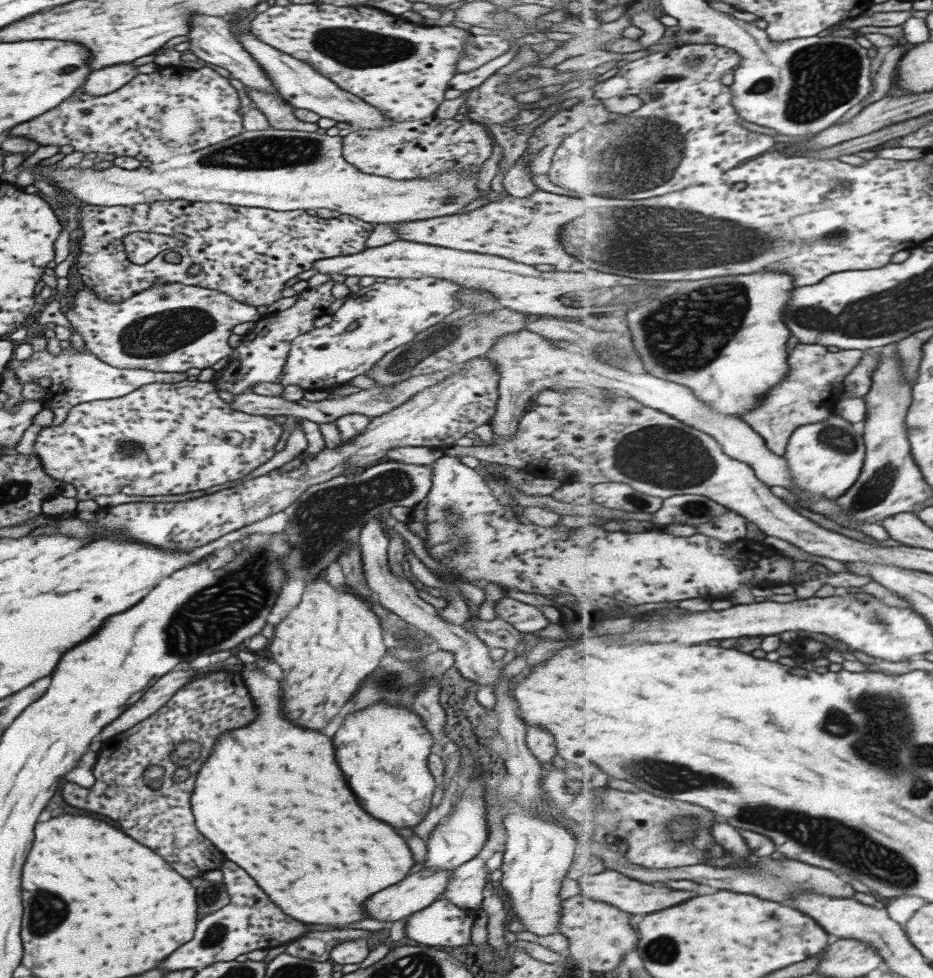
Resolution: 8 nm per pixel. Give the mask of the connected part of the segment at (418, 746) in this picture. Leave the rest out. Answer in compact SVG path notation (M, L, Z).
M371 704L365 710L349 712L333 736L339 770L357 796L357 804L369 816L395 828L413 829L431 809L429 801L438 784L427 770L427 756L434 751L431 744L429 732L413 712L387 704Z

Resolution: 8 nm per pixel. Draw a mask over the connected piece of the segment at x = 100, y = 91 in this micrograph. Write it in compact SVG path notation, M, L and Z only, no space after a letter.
M131 62L112 64L109 68L93 70L87 76L87 80L81 86L81 90L89 96L103 96L121 88L137 73L137 69L133 67Z

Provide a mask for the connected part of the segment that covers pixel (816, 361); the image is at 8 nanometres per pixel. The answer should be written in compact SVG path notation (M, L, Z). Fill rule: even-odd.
M801 344L789 353L789 378L780 387L773 387L763 403L753 412L743 415L742 420L749 423L763 438L767 446L778 455L786 453L791 435L797 427L804 424L825 422L833 416L833 404L843 393L843 382L853 369L861 363L863 351L844 350L829 352L819 344Z

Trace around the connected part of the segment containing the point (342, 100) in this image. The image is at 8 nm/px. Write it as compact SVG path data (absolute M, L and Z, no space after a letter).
M249 30L240 37L234 36L234 39L237 39L238 43L241 43L241 46L249 52L251 58L259 63L266 77L271 79L277 94L291 107L311 110L317 116L330 118L335 122L346 122L355 131L365 128L380 128L392 122L374 106L367 104L350 92L341 90L333 81L321 76L321 73L313 70L309 64L305 64L305 61L297 60L284 52L271 48L256 38Z

